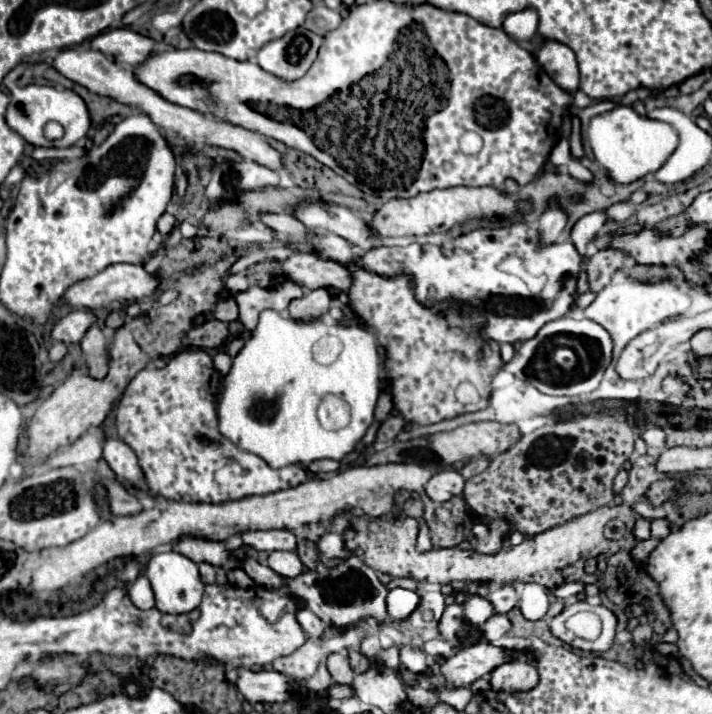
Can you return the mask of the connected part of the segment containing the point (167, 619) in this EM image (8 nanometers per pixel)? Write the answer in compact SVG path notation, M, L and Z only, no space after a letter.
M164 615L162 617L162 625L166 625L166 629L172 629L172 631L190 633L188 615Z

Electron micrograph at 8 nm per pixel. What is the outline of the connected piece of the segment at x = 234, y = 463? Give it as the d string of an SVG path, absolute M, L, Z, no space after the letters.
M184 349L168 359L162 369L142 369L122 393L116 407L118 439L132 447L144 479L154 495L186 503L224 503L250 495L268 495L308 481L300 465L272 469L258 455L242 451L220 435L216 399L220 375L202 349Z

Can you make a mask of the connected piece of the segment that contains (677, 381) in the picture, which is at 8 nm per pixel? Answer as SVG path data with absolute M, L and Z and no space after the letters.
M666 377L662 387L666 393L672 393L672 395L686 395L686 391L688 391L684 379L680 379L680 377Z

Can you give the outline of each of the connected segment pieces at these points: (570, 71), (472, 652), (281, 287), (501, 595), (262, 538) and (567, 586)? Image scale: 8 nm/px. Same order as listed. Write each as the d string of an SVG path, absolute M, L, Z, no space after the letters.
M544 39L536 51L536 61L544 67L554 83L574 93L578 89L578 63L570 47L554 39Z
M482 641L458 651L452 657L438 659L438 671L432 673L444 679L446 689L470 687L474 681L488 675L494 667L508 661L508 657L512 657L508 651L490 647Z
M286 279L268 289L254 283L250 289L236 293L234 301L238 303L238 309L240 309L240 321L244 323L246 329L252 331L258 323L260 311L264 311L264 309L284 311L294 297L302 297L302 287L298 283Z
M508 583L500 585L500 587L492 587L486 597L492 603L496 613L508 613L510 609L516 607L516 601L518 601L516 589L512 585L508 585Z
M260 529L260 531L244 531L238 535L242 545L252 547L256 551L278 551L278 549L286 549L286 551L294 551L296 549L296 537L294 533L286 531L286 529Z
M564 583L556 589L558 597L564 597L564 599L570 599L570 597L576 597L576 593L580 593L584 589L582 583Z

